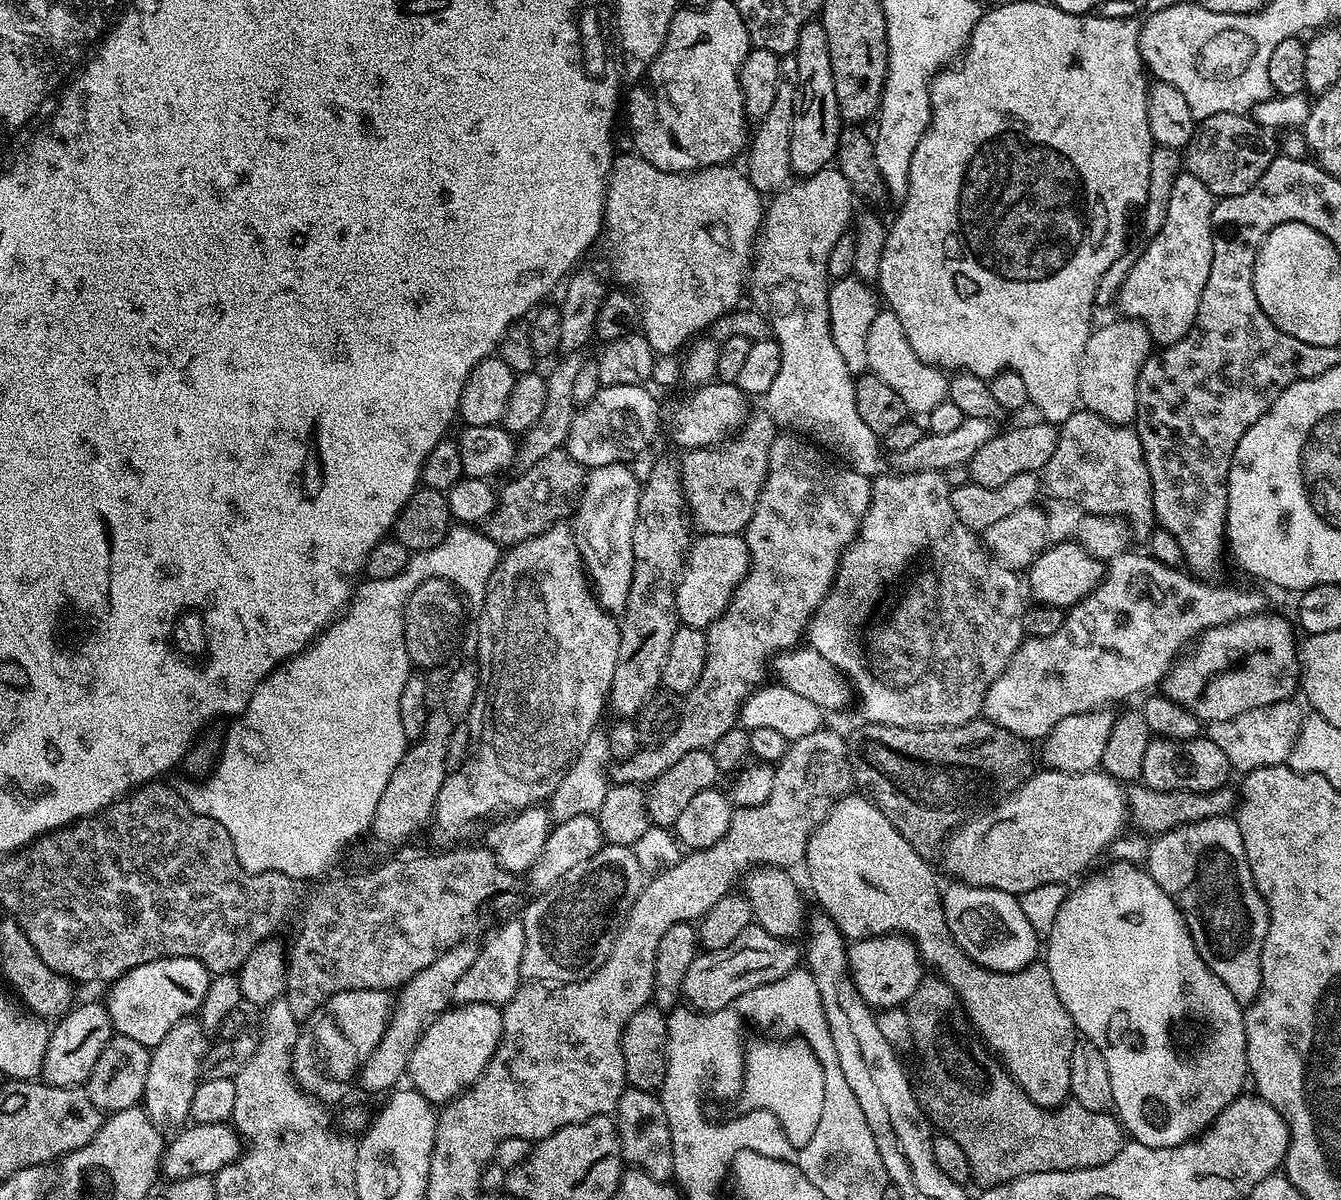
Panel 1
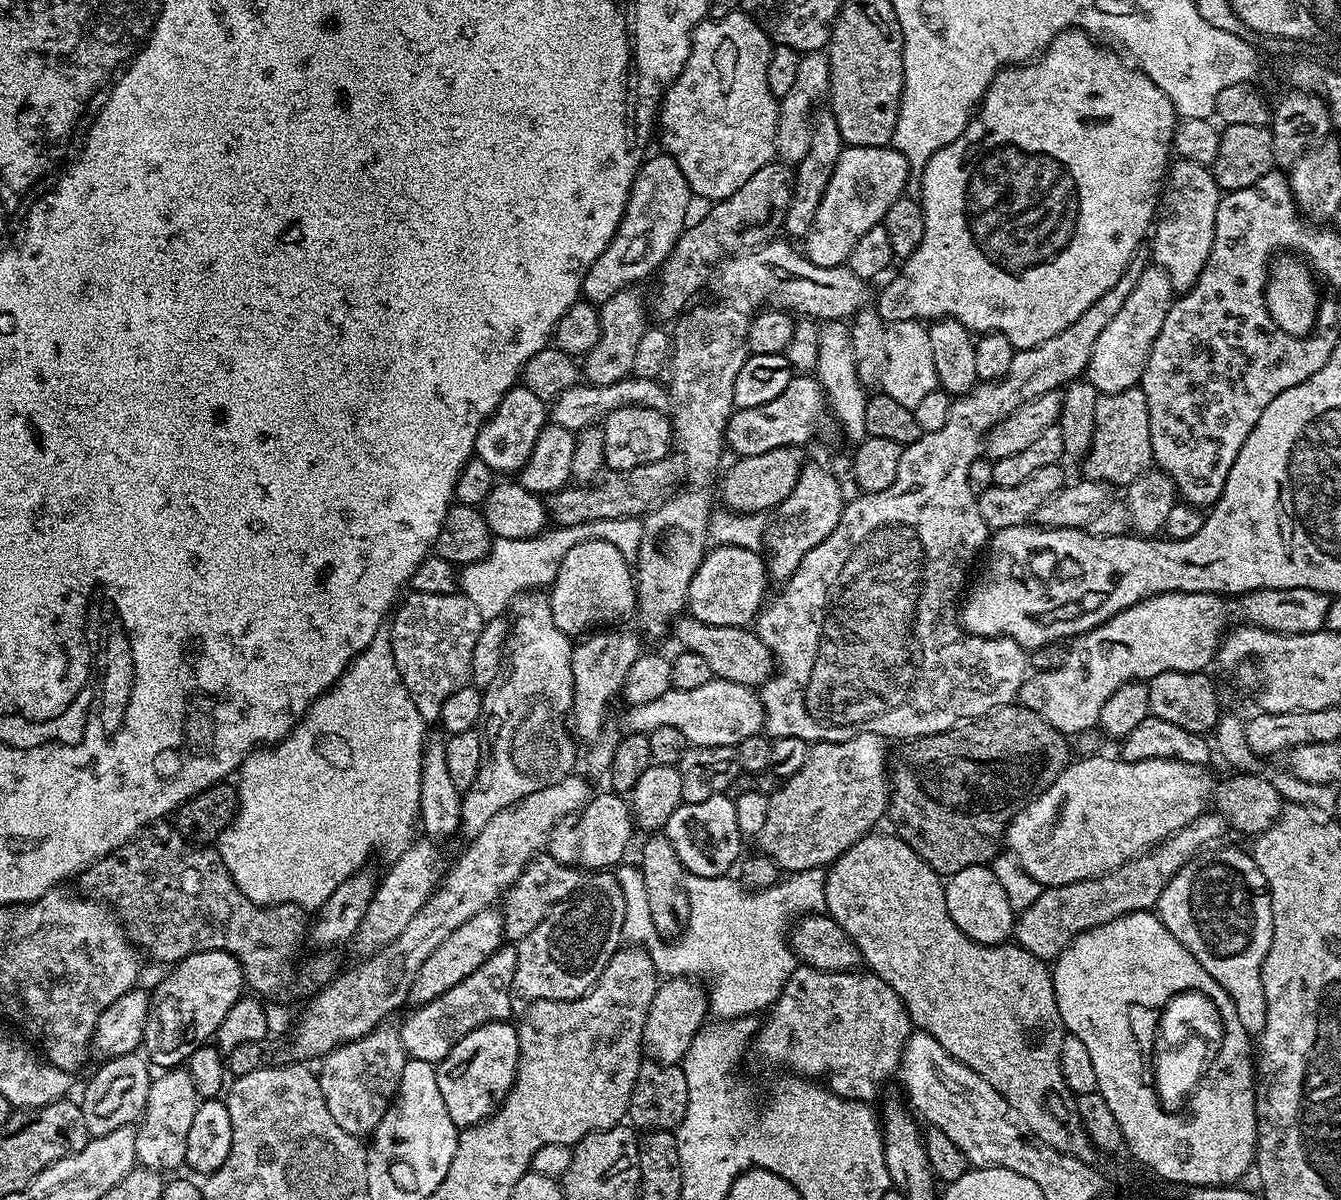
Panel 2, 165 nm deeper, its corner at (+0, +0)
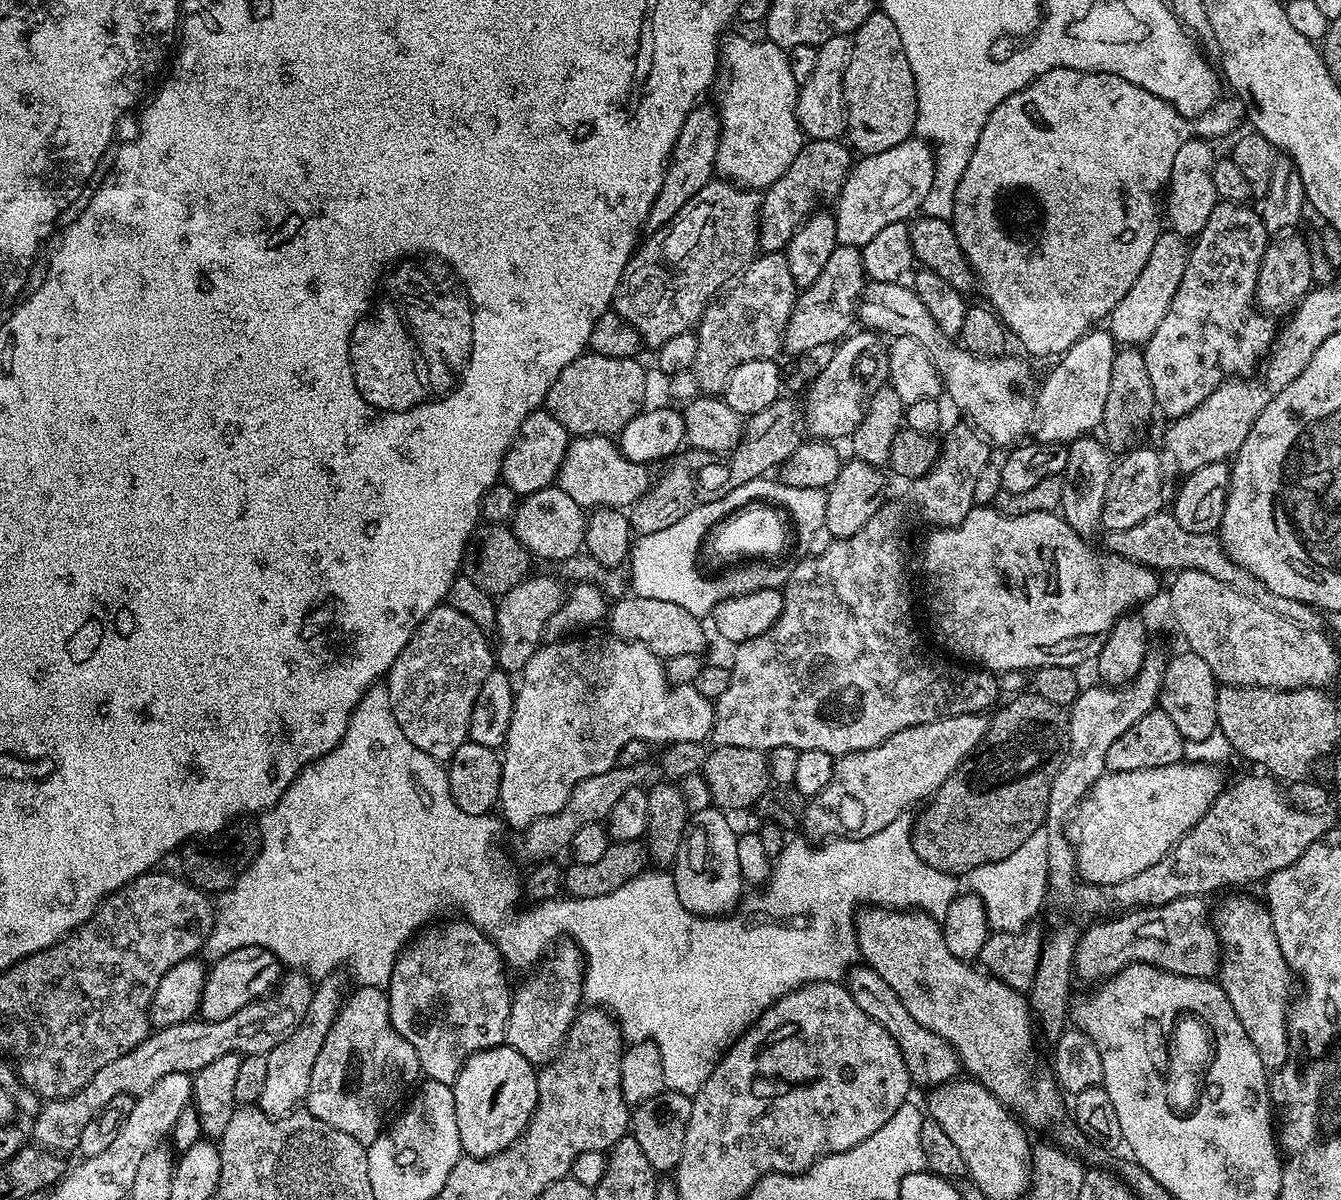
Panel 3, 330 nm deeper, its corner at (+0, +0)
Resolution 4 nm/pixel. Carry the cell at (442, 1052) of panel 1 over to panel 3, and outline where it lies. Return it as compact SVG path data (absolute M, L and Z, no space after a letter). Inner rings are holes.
M501 1046L482 1050L470 1057L462 1066L456 1081L451 1084L454 1094L454 1114L458 1118L458 1134L463 1155L486 1158L506 1150L524 1133L524 1127L536 1109L538 1102L538 1082L536 1081L537 1069L534 1065L522 1058L518 1050Z

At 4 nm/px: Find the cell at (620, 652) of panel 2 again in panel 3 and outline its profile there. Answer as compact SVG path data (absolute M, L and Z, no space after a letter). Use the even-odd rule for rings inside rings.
M611 634L571 640L545 643L519 673L500 769L498 808L504 811L502 820L507 827L509 824L523 830L543 816L558 814L578 782L617 767L616 755L626 742L646 740L649 745L664 746L691 740L704 742L711 737L712 724L716 720L713 701L702 698L691 684L671 684L661 657L655 656L645 644L620 640Z

